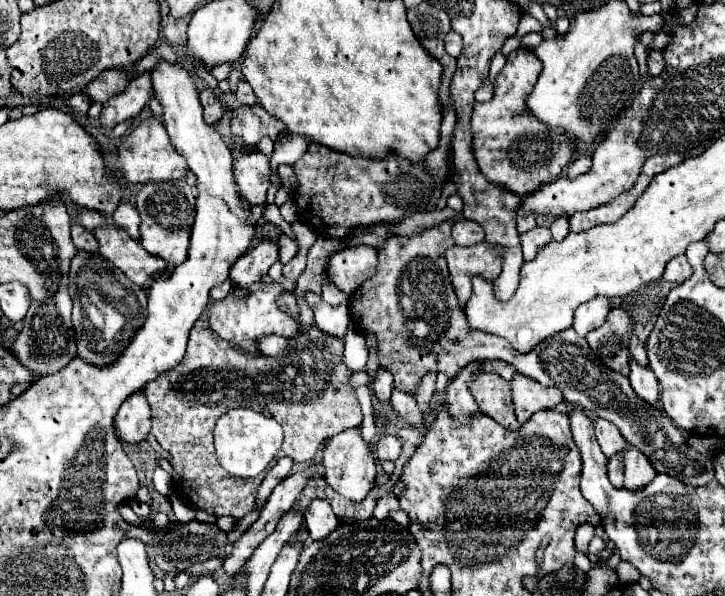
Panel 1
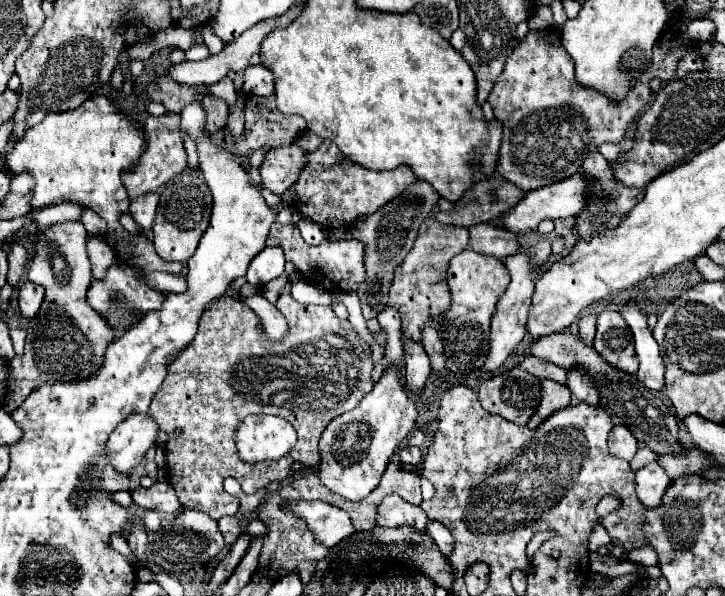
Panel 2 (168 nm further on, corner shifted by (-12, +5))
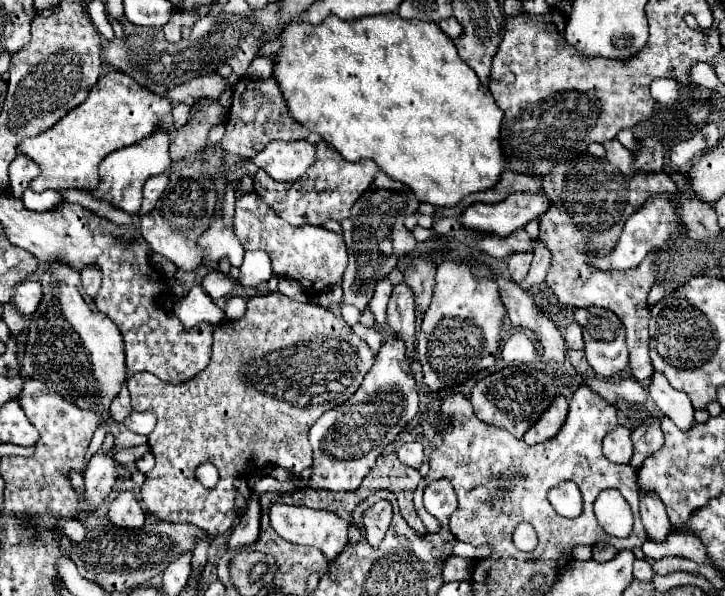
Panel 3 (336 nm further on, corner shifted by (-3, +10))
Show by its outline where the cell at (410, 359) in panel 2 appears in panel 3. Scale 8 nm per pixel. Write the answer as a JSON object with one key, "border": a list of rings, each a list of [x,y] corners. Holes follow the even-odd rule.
{"border":[[[399,284],[393,288],[389,310],[387,310],[387,326],[395,336],[405,342],[407,360],[415,360],[415,300],[413,292],[407,284]]]}

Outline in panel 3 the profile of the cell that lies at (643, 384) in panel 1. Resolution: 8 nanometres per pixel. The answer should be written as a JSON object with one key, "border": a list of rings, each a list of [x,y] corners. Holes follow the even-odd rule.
{"border":[[[617,140],[607,142],[605,150],[605,158],[595,158],[589,152],[583,152],[567,164],[559,164],[559,168],[551,172],[551,176],[543,176],[541,188],[551,194],[551,208],[539,220],[539,240],[543,240],[553,254],[553,262],[545,282],[555,292],[561,304],[575,308],[601,306],[611,310],[627,330],[631,374],[637,382],[647,382],[653,376],[647,340],[647,294],[655,282],[657,258],[647,256],[647,260],[627,272],[599,272],[585,262],[585,252],[587,248],[595,248],[595,252],[605,252],[607,248],[611,248],[611,244],[615,244],[615,240],[619,238],[625,218],[631,216],[631,212],[643,202],[643,196],[647,196],[647,192],[667,192],[669,196],[675,196],[677,186],[665,172],[635,172],[631,168],[631,152]],[[559,234],[565,240],[563,244],[559,244]]]}

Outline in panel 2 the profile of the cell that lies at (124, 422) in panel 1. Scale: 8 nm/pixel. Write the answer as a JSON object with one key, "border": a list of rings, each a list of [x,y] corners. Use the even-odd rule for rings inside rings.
{"border":[[[128,415],[110,435],[106,455],[118,473],[132,473],[138,467],[150,447],[156,445],[158,425],[152,423],[150,415]]]}

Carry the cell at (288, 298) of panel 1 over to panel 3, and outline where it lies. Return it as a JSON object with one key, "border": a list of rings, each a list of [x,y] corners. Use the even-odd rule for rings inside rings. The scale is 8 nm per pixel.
{"border":[[[281,292],[249,296],[247,310],[239,320],[225,320],[213,326],[211,362],[195,378],[167,384],[153,374],[137,372],[129,378],[133,410],[153,410],[157,426],[149,434],[149,448],[155,454],[155,468],[141,486],[141,500],[149,514],[165,522],[189,522],[211,536],[225,534],[237,520],[235,480],[243,474],[257,474],[267,466],[279,466],[299,476],[311,466],[311,446],[307,432],[327,410],[347,402],[361,386],[365,372],[373,366],[373,354],[365,340],[333,310],[311,302],[293,302]],[[211,462],[219,470],[219,484],[205,488],[195,478],[195,468]]]}

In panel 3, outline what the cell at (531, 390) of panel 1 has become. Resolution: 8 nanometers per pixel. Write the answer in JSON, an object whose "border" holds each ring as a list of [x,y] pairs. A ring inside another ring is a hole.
{"border":[[[557,394],[551,402],[551,406],[541,414],[541,418],[525,432],[523,440],[525,444],[537,444],[543,442],[547,436],[553,436],[555,432],[559,432],[565,416],[567,416],[567,400],[563,394]]]}

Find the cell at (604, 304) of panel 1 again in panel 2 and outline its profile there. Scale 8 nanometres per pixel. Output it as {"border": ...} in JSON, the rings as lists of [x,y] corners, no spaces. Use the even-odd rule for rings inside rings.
{"border":[[[584,315],[580,321],[578,321],[578,327],[580,327],[580,337],[586,345],[592,345],[594,343],[594,333],[596,333],[596,315]]]}

